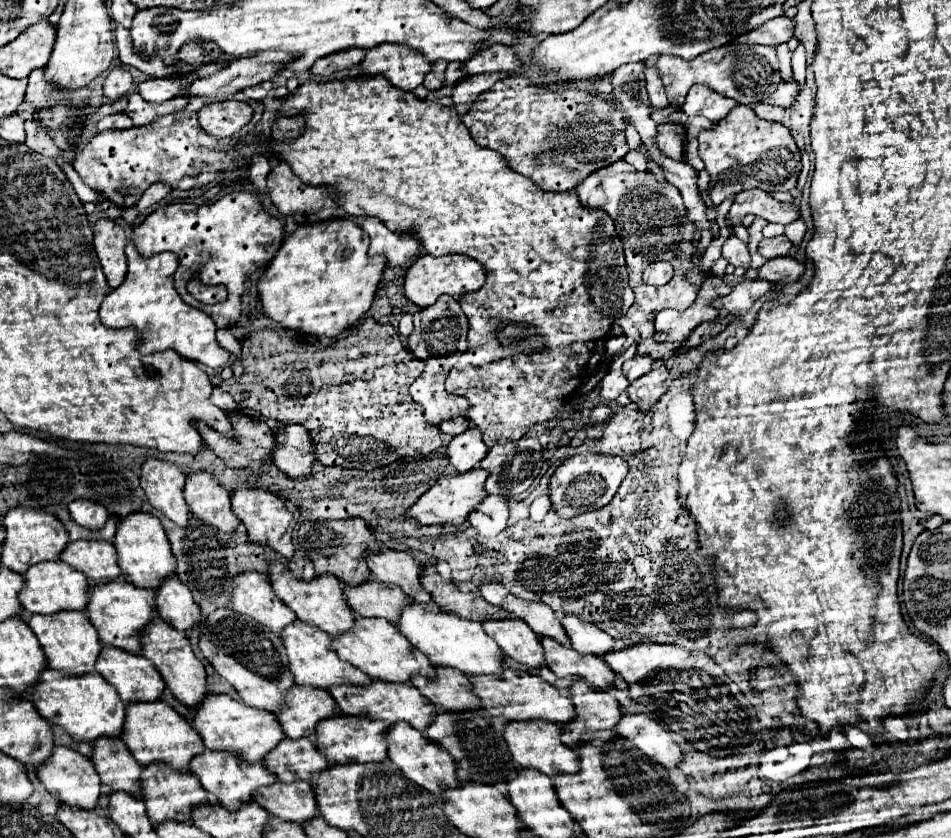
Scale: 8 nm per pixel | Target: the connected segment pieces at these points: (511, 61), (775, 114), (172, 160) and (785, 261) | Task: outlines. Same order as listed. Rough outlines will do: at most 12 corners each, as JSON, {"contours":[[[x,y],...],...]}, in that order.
{"contours":[[[482,44],[460,62],[468,74],[508,72],[522,62],[504,44]],[[764,102],[754,104],[756,116],[782,120],[782,108]],[[192,100],[148,126],[100,132],[74,170],[122,208],[156,182],[218,174]],[[786,258],[766,260],[758,278],[768,282],[794,282],[804,266]]]}

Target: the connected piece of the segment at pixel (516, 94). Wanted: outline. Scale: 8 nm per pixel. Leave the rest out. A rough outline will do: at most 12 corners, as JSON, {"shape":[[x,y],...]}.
{"shape":[[509,75],[462,122],[546,192],[630,152],[590,92]]}

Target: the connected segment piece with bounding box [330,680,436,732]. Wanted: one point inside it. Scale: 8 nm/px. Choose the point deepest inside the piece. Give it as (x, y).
(390, 702)

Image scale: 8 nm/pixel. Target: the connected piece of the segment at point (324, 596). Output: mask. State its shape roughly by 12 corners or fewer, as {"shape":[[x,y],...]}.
{"shape":[[270,564],[276,596],[298,620],[330,636],[356,620],[344,584],[330,574],[298,580]]}

